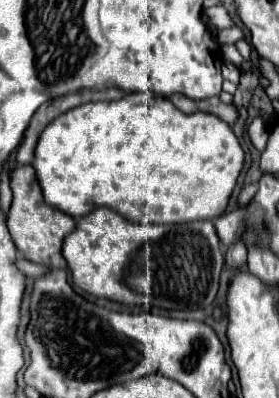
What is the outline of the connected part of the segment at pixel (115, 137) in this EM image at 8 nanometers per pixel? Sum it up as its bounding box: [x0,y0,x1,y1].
[31,93,245,223]

